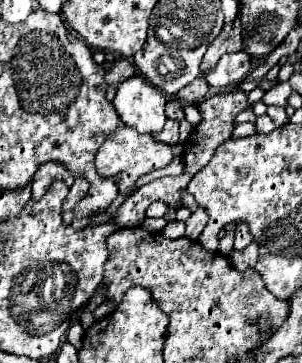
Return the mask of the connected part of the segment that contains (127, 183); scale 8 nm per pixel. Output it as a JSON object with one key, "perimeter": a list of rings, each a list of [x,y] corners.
{"perimeter":[[[121,124],[115,132],[115,136],[109,136],[105,144],[99,148],[95,156],[95,166],[101,172],[101,176],[115,176],[117,172],[121,174],[119,178],[119,192],[121,194],[133,194],[135,182],[139,176],[155,170],[155,168],[165,168],[173,160],[173,150],[167,144],[157,142],[153,136],[139,136],[139,132],[133,132],[133,128]]]}

